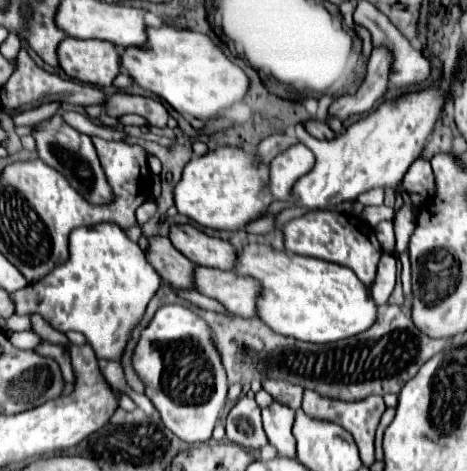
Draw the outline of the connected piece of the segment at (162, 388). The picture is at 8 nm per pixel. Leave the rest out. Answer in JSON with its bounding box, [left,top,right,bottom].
[132,304,228,444]

